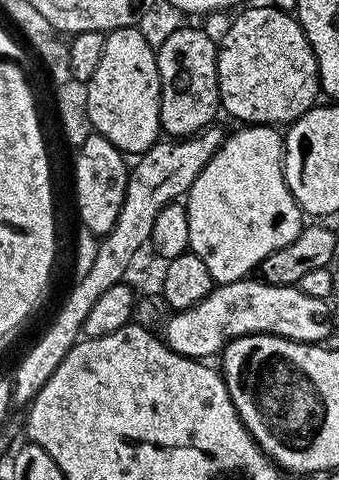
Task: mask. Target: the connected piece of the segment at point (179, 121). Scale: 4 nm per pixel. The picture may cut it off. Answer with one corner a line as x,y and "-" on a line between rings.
174,29
162,42
157,42
158,74
160,75
161,132
167,138
191,137
199,133
219,116
218,100
218,45
202,29

